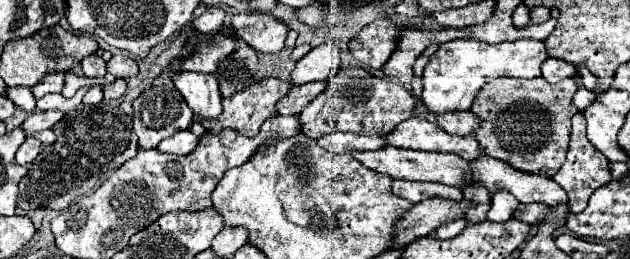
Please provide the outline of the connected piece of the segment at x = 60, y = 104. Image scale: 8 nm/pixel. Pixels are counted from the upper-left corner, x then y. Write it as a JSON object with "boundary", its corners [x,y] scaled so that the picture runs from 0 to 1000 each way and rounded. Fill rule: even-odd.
{"boundary":[[[143,332],[127,340],[114,382],[102,382],[95,359],[79,359],[79,367],[70,367],[67,382],[57,390],[57,421],[92,421],[92,429],[117,429],[117,413],[124,398],[130,398],[130,382],[137,351],[143,344]]]}

